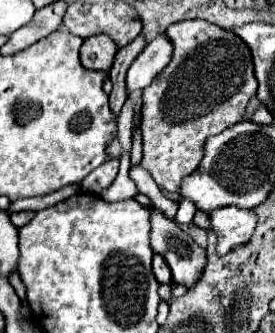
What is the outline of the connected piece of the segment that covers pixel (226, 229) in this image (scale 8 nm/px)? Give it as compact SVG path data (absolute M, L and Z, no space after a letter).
M235 206L219 208L211 212L211 228L219 234L217 254L227 254L233 246L245 244L257 226L257 214L253 210L241 210Z

